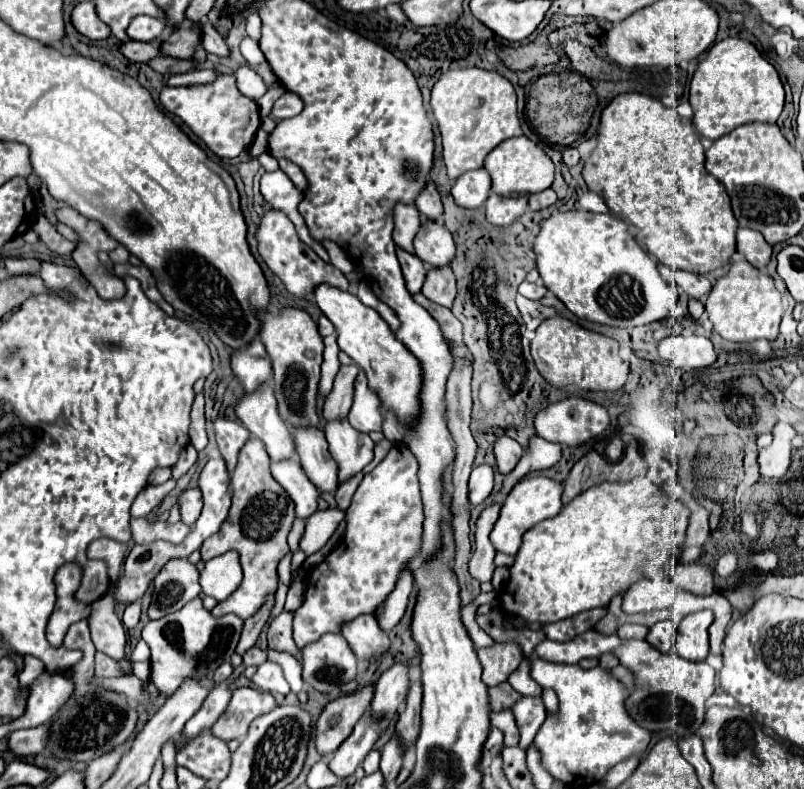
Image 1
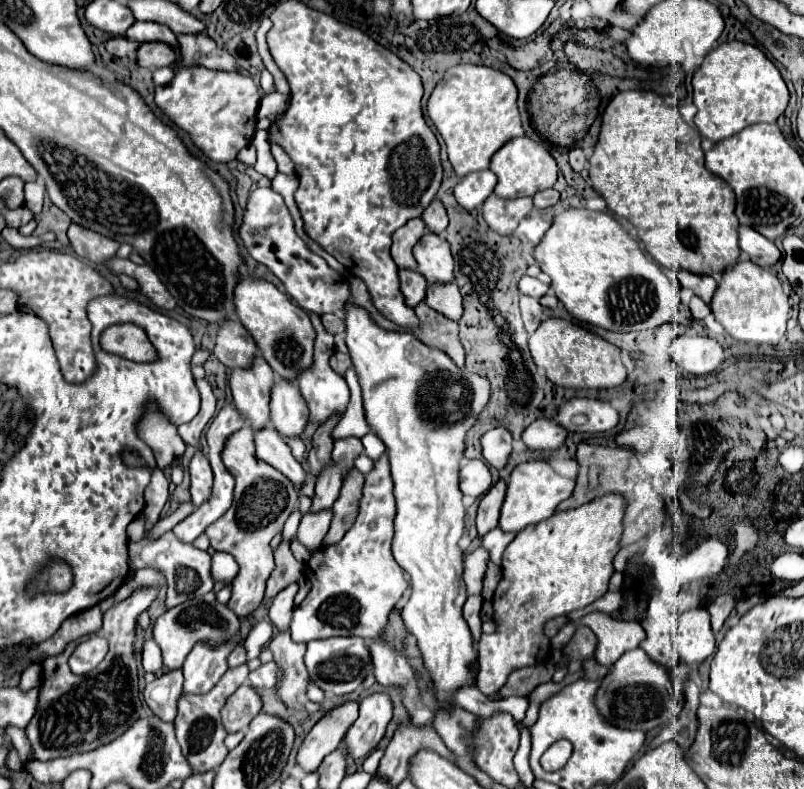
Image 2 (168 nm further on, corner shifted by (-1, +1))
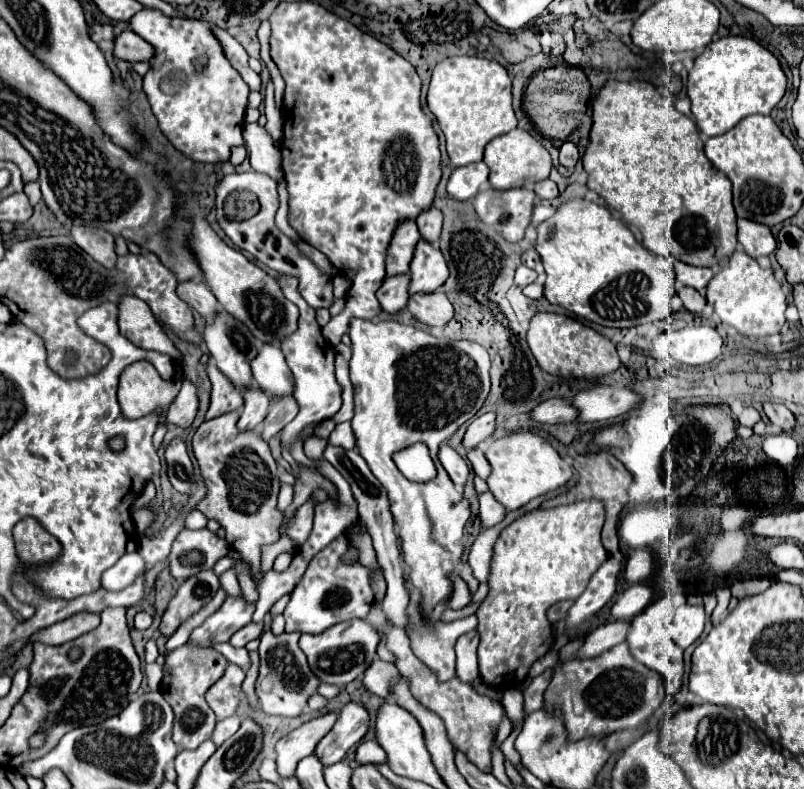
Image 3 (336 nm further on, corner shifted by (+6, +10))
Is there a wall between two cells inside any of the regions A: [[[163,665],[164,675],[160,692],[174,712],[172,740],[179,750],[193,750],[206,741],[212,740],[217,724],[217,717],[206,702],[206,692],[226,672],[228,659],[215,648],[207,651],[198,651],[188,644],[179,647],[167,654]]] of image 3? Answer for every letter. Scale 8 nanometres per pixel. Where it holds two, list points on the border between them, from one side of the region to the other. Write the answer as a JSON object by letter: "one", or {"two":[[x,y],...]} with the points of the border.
{"A":"one"}

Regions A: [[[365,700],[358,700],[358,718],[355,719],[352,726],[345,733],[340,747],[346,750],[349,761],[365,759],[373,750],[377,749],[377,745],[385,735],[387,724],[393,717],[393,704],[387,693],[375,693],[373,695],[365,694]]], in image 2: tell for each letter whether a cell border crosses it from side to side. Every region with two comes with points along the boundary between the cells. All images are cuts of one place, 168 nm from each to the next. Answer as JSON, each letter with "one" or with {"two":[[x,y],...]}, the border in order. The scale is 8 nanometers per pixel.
{"A":"one"}

